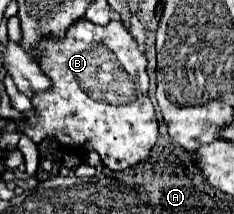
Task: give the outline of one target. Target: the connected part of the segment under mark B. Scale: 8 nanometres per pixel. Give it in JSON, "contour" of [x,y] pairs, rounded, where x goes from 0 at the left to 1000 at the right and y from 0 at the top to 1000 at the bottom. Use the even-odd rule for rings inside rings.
{"contour":[[[338,89],[286,145],[278,192],[184,192],[175,229],[184,257],[158,266],[158,294],[226,379],[226,407],[184,435],[158,435],[132,463],[150,528],[107,528],[115,575],[81,575],[81,603],[150,668],[167,668],[192,640],[235,640],[286,687],[415,706],[432,724],[432,762],[483,799],[517,799],[585,771],[594,752],[620,752],[637,734],[645,687],[671,659],[671,556],[628,444],[628,266],[594,238],[577,182],[551,164],[526,107],[466,98],[449,126],[432,126],[380,107],[372,89]]]}

